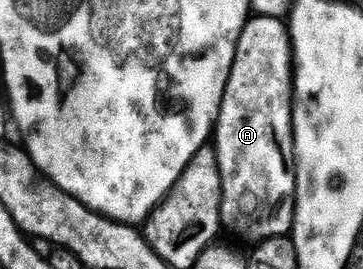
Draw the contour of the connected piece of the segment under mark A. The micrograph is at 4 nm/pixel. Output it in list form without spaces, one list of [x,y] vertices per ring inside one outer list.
[[[254,17],[240,33],[228,85],[220,105],[218,121],[212,136],[212,150],[218,157],[218,173],[222,182],[221,226],[230,235],[249,245],[281,239],[291,234],[294,225],[294,176],[288,159],[282,156],[278,130],[292,114],[292,48],[287,24],[281,19]]]

